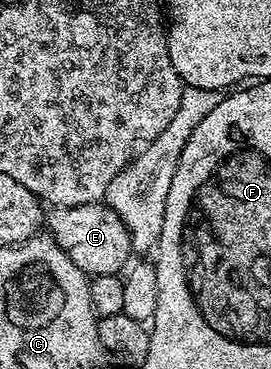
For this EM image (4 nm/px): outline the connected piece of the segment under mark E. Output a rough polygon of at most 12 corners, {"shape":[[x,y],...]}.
{"shape":[[104,202],[50,208],[52,238],[89,277],[119,275],[133,255]]}

